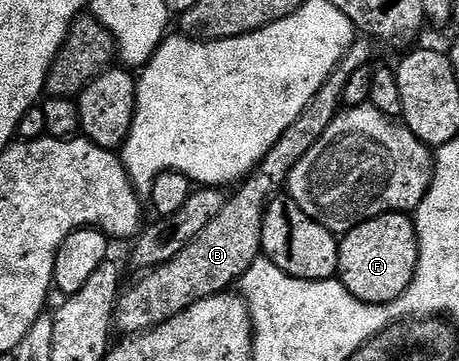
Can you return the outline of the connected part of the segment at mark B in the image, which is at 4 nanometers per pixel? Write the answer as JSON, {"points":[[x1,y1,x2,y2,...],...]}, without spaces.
{"points":[[363,37,356,38,353,46,339,63,337,70,328,77,325,85,321,85,321,89,317,89,313,101,309,101,309,105,305,105,301,117,297,117,297,121,293,121,293,125,289,125,289,129,285,129,285,133,281,133,281,137,271,146,267,156,256,165,255,170,246,179,234,188,234,191,236,190,235,196,232,194,228,198,227,204,221,209,221,213,217,213,217,217,213,217,213,221,209,221,209,225,205,225,205,229,201,229,199,236,189,245,185,245,185,249,181,249,181,253,177,253,177,257,173,257,173,261,169,261,160,267,151,268,142,276,143,280,136,287,131,287,128,291,126,288,120,294,113,323,118,330,120,327,124,331,122,333,124,336,134,337,142,332,151,331,157,325,177,317,197,301,208,299,211,295,224,294,230,288,227,286,230,283,231,286,238,284,249,269,249,265,253,265,253,261,260,258,263,246,261,229,263,228,263,215,267,211,267,205,286,188,287,178,293,173,297,161,301,161,301,157,305,157,305,153,309,153,309,149,313,149,313,145,317,145,317,141,321,141,321,133,325,133,325,129,329,129,331,122,339,115,345,85,348,83,349,77,353,73,357,73,357,69,366,67,372,62,370,60,371,47,366,41,368,42]]}

